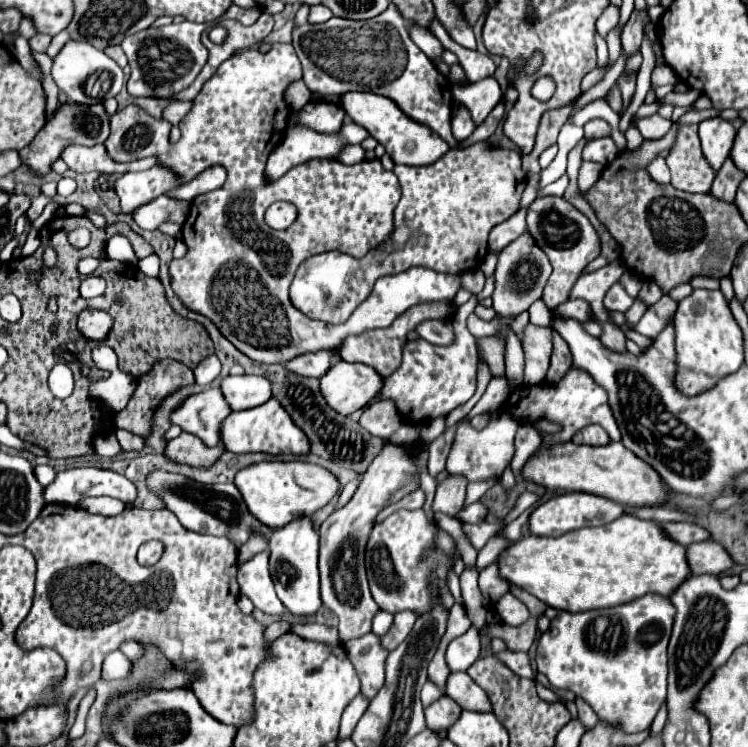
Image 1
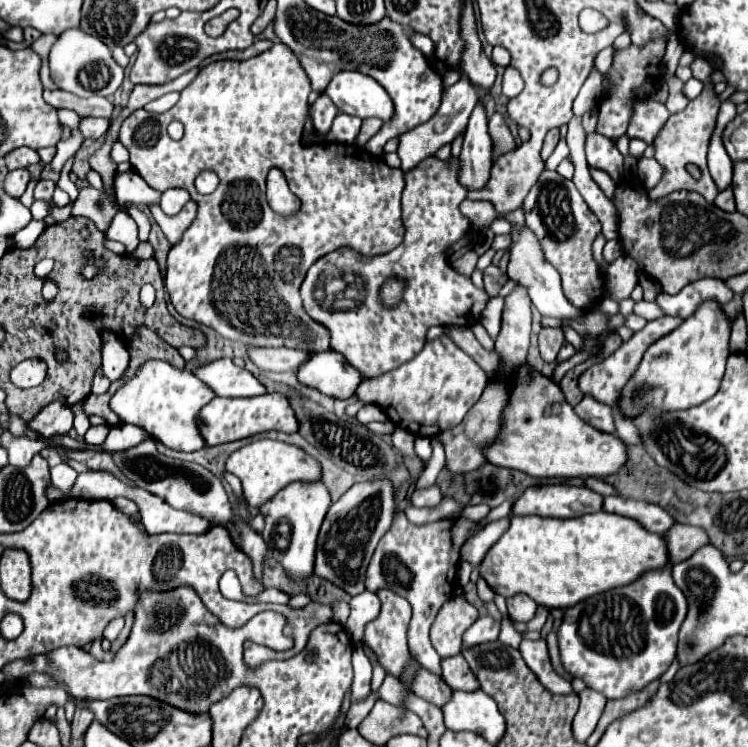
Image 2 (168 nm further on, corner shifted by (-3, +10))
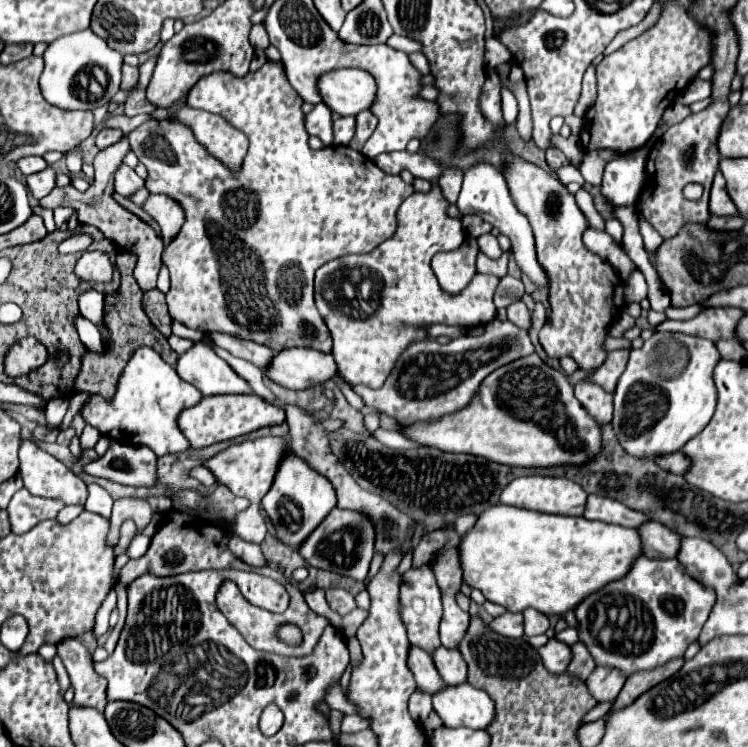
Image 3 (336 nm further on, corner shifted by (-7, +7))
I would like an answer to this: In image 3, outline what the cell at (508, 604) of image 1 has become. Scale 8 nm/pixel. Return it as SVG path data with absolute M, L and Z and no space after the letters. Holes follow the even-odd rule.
M533 608L523 610L523 618L525 618L525 636L545 634L549 628L549 618L543 616L541 612L533 610Z

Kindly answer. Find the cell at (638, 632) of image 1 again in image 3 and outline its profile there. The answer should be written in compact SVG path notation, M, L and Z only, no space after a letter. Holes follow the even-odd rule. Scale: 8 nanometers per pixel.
M641 556L631 568L627 580L607 584L595 596L587 596L575 616L579 622L579 640L587 646L595 666L615 668L625 678L641 670L653 670L673 658L681 658L687 646L697 640L711 608L715 594L691 580L677 558L651 560Z

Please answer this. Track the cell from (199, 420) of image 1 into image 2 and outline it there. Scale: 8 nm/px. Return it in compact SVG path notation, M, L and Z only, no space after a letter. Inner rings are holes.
M151 359L145 361L121 389L117 389L117 393L111 397L111 409L123 423L145 429L155 441L163 443L165 447L191 453L205 447L195 421L199 411L213 397L215 393L187 369L175 369L165 361Z

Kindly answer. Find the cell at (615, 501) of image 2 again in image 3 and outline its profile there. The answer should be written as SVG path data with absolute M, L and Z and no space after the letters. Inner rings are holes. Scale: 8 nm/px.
M591 494L587 498L587 508L585 508L585 518L589 520L601 520L601 522L611 522L611 524L619 524L625 528L639 528L641 524L649 522L651 518L639 510L633 510L617 500L605 498L605 496L597 496Z

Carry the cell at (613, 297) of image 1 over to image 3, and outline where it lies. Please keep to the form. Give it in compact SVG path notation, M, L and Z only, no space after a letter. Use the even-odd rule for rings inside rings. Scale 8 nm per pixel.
M633 270L625 280L625 300L627 302L641 302L647 298L647 284L641 270Z

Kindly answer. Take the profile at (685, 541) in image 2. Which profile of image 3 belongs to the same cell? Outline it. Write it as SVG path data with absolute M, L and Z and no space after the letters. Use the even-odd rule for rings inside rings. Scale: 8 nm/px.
M659 522L643 524L639 534L643 536L643 556L647 558L675 558L681 550L683 536Z

